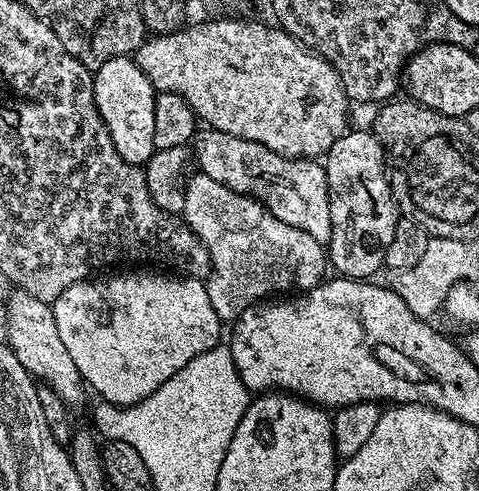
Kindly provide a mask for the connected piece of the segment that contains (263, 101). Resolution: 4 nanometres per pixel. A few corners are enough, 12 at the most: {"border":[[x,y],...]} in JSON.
{"border":[[238,17],[132,58],[207,128],[290,159],[346,134],[338,70]]}

